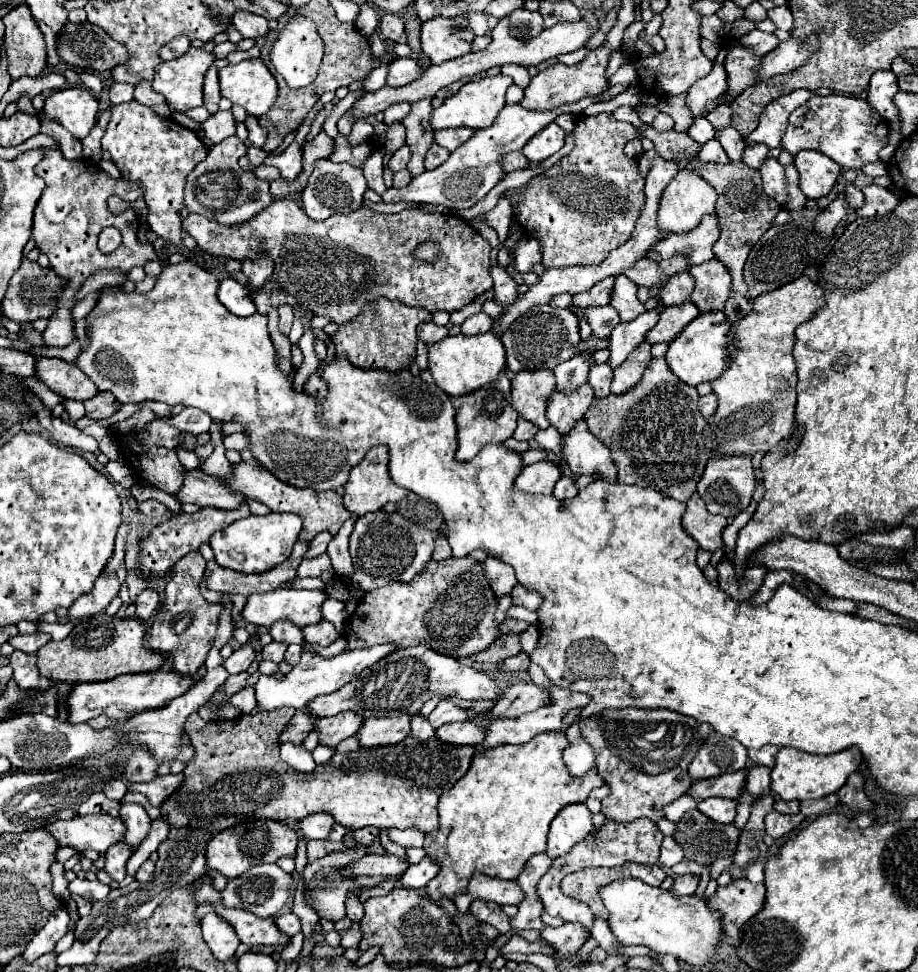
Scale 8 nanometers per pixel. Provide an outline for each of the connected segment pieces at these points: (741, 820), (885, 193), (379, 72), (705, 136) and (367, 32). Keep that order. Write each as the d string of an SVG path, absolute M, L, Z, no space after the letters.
M743 792L743 796L739 798L739 804L737 804L737 816L733 822L737 828L743 828L745 822L749 820L749 808L751 808L751 796L747 792Z
M869 184L861 192L865 194L865 204L859 210L855 210L855 214L863 216L863 218L883 216L883 214L895 210L895 206L899 204L899 198L891 190L881 188L877 184Z
M381 64L381 66L377 66L375 70L369 72L363 88L365 90L379 90L385 84L387 84L387 64Z
M697 118L697 120L691 124L691 128L687 130L687 134L689 134L695 142L699 142L699 144L705 144L707 140L715 138L715 130L713 130L713 126L711 126L705 118Z
M367 4L365 6L365 18L361 20L359 18L359 14L357 14L357 18L355 18L355 26L357 26L357 30L363 34L363 36L371 36L373 32L375 32L375 28L377 28L377 20L379 20L379 16L377 16L377 12L375 12L375 8L371 6L371 4Z

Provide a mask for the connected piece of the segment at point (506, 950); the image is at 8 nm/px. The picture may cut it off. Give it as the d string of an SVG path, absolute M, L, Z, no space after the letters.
M513 934L511 940L499 948L499 954L533 954L533 952L543 952L547 956L553 956L553 946L545 942L527 942L519 934Z

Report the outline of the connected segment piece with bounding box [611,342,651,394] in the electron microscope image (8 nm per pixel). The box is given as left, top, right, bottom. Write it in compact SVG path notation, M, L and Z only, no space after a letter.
M641 342L639 348L613 372L613 384L611 384L611 392L613 394L623 394L627 390L631 390L633 386L637 386L637 382L641 382L645 366L649 364L651 358L651 346L647 342Z

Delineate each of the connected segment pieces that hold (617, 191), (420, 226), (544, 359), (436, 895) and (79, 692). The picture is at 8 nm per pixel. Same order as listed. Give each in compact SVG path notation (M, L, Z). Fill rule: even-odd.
M597 114L597 116L581 118L581 120L577 122L577 126L575 126L575 150L573 150L569 156L565 156L561 162L557 162L555 166L551 166L545 174L533 178L527 186L519 188L519 192L521 192L519 198L521 198L521 200L519 200L517 210L515 210L515 212L517 212L517 220L519 220L521 224L527 224L529 236L537 238L537 240L541 242L541 246L545 248L545 262L543 262L545 268L563 268L563 266L575 266L575 264L583 264L583 266L585 266L585 264L593 264L591 260L599 260L599 262L601 262L601 260L607 258L607 254L609 254L613 248L617 248L617 246L621 246L623 242L627 242L629 236L633 234L633 226L635 226L635 222L637 222L637 218L639 218L639 214L641 214L641 206L645 204L645 202L643 202L643 200L645 200L645 194L641 194L641 190L645 188L645 178L639 174L639 164L637 164L637 160L629 158L629 156L623 152L623 148L625 148L627 142L639 138L637 130L633 130L633 128L635 128L633 124L629 124L629 122L619 122L619 120L611 118L611 114Z
M279 198L253 220L241 226L219 226L213 220L201 218L201 214L189 214L183 220L183 230L193 236L205 252L213 256L235 260L271 256L275 264L275 276L281 288L289 292L305 310L315 316L325 316L335 324L353 322L361 314L365 304L381 296L395 298L407 306L425 308L429 312L455 312L493 286L489 274L489 242L479 236L479 232L467 220L455 214L447 216L441 212L427 212L423 204L417 204L415 208L407 208L397 214L381 214L369 208L359 208L351 214L333 214L323 222L315 222L299 208L293 198ZM425 240L439 242L443 248L443 258L435 264L417 262L413 258L413 250Z
M551 304L529 308L505 330L505 334L501 334L511 372L555 370L561 362L567 362L577 354L579 340L579 318L571 310L553 308Z
M561 730L537 734L521 746L495 746L477 754L467 774L441 794L439 828L425 834L423 844L427 856L439 866L439 874L425 886L433 902L463 894L475 872L515 880L531 856L545 852L549 824L557 812L567 804L587 800L591 790L605 784L597 770L583 778L569 778L561 758L565 746Z
M161 670L117 676L103 682L77 682L73 684L67 696L67 712L69 712L67 722L73 722L73 724L89 722L91 718L97 718L101 714L111 720L127 720L137 712L167 706L173 698L185 694L185 690L189 690L193 684L195 680L189 676L179 676L175 672L161 672Z

